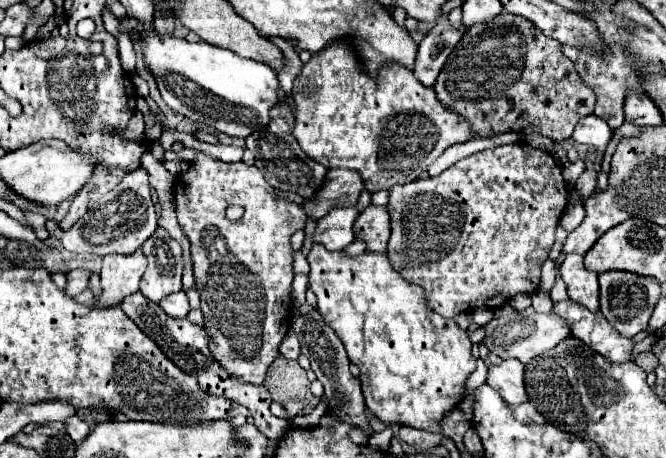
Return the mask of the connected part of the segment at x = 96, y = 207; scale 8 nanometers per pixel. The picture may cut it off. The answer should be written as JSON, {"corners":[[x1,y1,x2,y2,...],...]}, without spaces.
{"corners":[[144,168,128,172,116,188,106,192,100,200,96,200,88,212,70,228,60,230,52,220,48,222,48,230,60,238,62,246,70,252,94,252,98,256,106,254,130,254,138,250,158,228,158,218,154,212,154,204,150,200,148,174]]}

